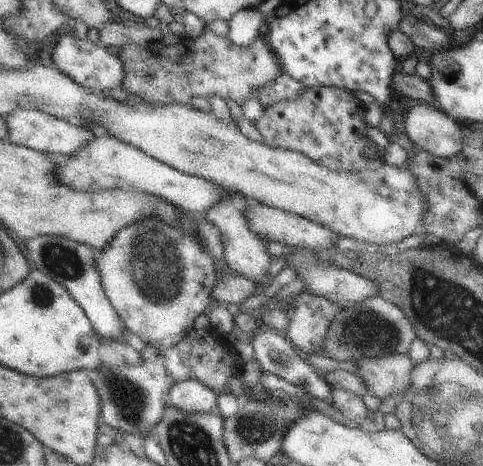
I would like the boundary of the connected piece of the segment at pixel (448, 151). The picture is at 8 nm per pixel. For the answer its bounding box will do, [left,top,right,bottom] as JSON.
[404,103,463,158]

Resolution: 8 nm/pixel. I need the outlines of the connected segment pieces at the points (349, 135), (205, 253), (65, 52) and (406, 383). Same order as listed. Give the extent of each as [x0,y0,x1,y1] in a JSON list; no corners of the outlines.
[[255,87,382,171],[95,217,220,349],[52,34,126,94],[357,354,415,401]]

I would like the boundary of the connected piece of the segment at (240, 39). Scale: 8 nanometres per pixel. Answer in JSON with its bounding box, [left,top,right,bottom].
[227,8,267,47]

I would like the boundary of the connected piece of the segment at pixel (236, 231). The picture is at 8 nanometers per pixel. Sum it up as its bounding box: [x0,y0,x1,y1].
[203,199,271,288]

